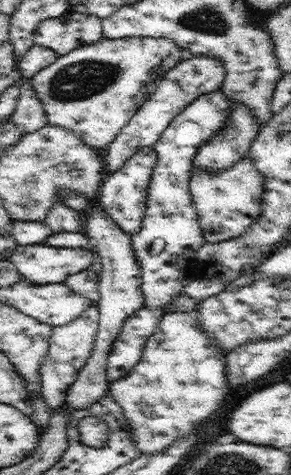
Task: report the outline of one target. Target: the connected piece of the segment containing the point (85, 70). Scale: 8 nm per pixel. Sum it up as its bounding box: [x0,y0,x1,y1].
[33,37,181,155]

